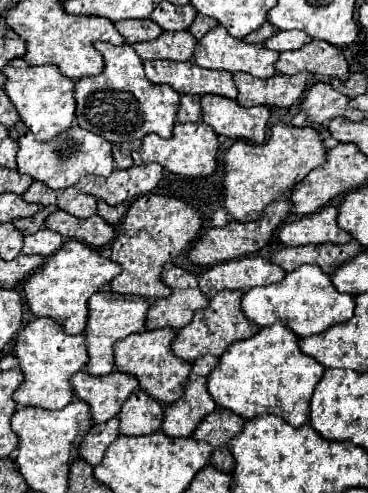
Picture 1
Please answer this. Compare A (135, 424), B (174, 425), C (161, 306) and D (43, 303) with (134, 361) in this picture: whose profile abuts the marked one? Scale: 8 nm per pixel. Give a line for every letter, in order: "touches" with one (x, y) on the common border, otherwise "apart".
A: touches (152, 397)
B: touches (184, 387)
C: touches (163, 327)
D: apart

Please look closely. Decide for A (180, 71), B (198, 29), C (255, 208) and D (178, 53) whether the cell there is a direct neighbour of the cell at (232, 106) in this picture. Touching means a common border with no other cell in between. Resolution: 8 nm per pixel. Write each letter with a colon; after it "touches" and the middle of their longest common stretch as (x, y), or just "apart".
A: touches (218, 95)
B: apart
C: touches (252, 141)
D: apart

